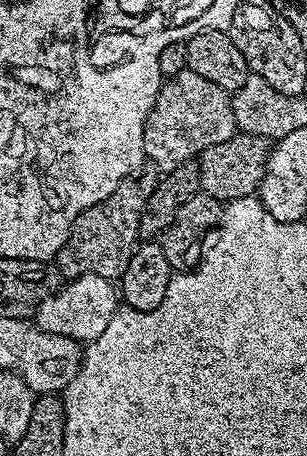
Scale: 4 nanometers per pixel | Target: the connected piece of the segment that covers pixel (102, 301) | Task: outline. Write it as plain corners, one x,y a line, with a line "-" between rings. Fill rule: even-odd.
82,275
61,284
57,293
52,293
37,307
34,324
50,335
66,335
70,339
87,343
98,339
106,331
106,323
116,314
118,289
111,280
102,275

